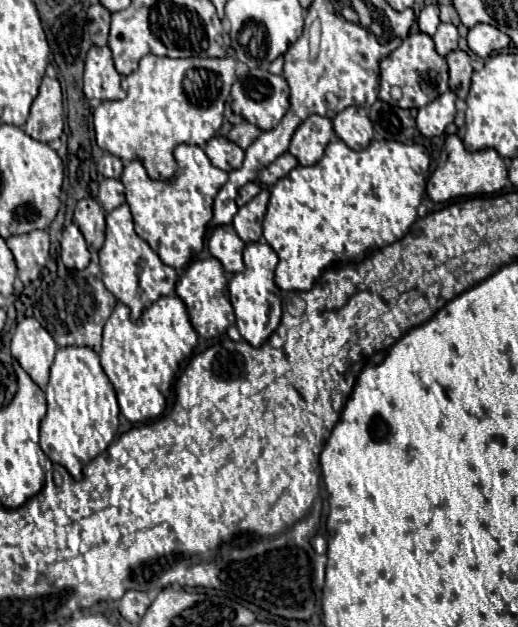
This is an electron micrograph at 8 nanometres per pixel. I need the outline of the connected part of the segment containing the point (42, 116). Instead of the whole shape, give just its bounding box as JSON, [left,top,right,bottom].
[24,78,64,142]

